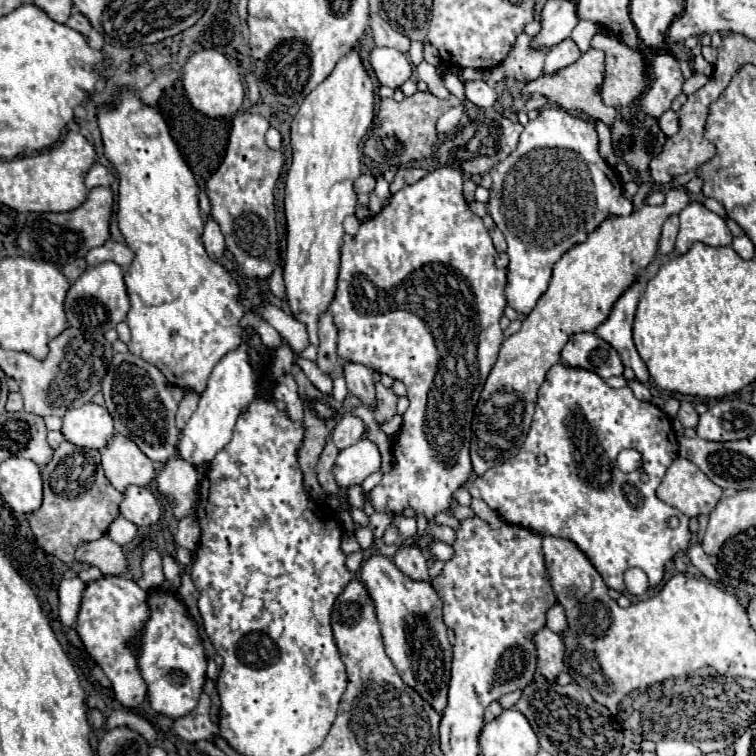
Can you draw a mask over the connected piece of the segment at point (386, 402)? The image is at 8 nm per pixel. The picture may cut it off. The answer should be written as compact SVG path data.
M376 383L376 409L374 409L374 417L378 423L386 423L396 415L396 401L398 397L394 395L392 389L386 389L382 383Z

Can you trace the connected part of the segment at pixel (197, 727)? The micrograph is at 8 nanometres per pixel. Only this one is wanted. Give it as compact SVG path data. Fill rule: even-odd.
M202 693L198 707L192 713L188 713L186 717L176 719L174 729L176 729L178 737L188 743L198 743L202 739L214 741L214 737L220 735L220 727L216 723L212 723L212 719L210 719L210 697L206 693Z

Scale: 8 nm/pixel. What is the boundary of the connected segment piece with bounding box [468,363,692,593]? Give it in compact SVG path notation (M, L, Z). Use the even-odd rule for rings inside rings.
M558 363L548 371L546 381L538 391L532 427L518 455L476 477L468 491L472 497L484 499L488 507L510 525L532 529L538 535L572 539L600 571L604 583L618 593L626 591L624 573L630 567L642 569L648 575L650 587L656 587L664 579L666 563L670 563L674 555L684 553L692 541L688 517L656 497L660 479L678 457L678 441L668 421L670 417L662 409L638 401L630 387L612 389L596 373L588 373L586 369L564 369L564 365ZM628 447L640 451L644 463L632 473L622 473L616 465L616 457ZM538 455L546 455L548 463L538 465ZM674 515L680 519L676 529L668 525L668 519Z

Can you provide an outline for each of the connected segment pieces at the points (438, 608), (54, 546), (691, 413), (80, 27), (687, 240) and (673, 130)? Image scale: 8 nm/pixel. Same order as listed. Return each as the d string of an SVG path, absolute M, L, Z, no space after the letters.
M376 555L364 561L360 569L360 579L364 581L370 597L376 605L378 623L384 637L386 655L392 659L402 681L412 687L434 711L442 713L448 701L450 685L450 663L452 645L446 637L446 625L442 623L442 601L424 581L408 581L392 559Z
M62 441L58 449L54 449L54 457L52 461L44 467L42 471L42 481L44 481L44 501L42 507L36 509L34 513L28 515L30 521L30 529L36 537L36 543L50 555L58 557L60 561L64 561L66 565L74 563L74 553L80 545L96 541L100 537L106 535L108 525L120 517L120 501L122 501L122 493L116 491L110 481L104 475L104 469L100 465L100 453L98 449L82 449L70 441Z
M682 401L682 407L678 411L678 419L680 419L680 423L684 427L696 429L696 425L698 425L698 411L694 409L694 405L690 401Z
M78 9L72 11L72 15L70 15L70 19L66 21L66 25L72 27L72 29L76 29L76 31L80 31L80 33L84 33L84 35L88 35L88 33L92 31L90 21L88 21L88 19L78 11Z
M690 203L680 211L680 233L676 237L676 253L682 255L692 243L700 241L712 247L724 247L732 243L732 233L722 217L708 211L702 203Z
M668 109L668 111L660 117L660 127L664 129L664 133L666 133L668 137L676 135L678 129L680 129L680 117L678 117L678 113L672 111L672 109Z

